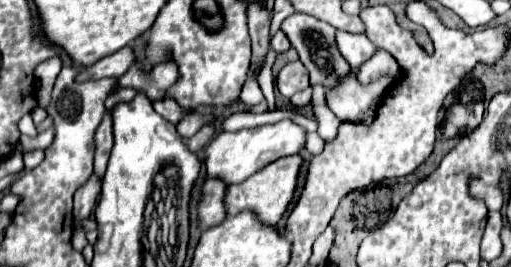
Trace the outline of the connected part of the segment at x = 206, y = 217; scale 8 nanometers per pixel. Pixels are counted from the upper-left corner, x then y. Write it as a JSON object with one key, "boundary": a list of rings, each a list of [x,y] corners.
{"boundary":[[[207,180],[201,186],[201,202],[197,202],[199,230],[213,228],[225,220],[223,194],[225,194],[225,184],[221,180]]]}

